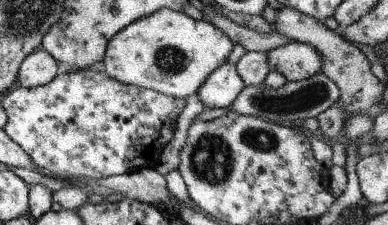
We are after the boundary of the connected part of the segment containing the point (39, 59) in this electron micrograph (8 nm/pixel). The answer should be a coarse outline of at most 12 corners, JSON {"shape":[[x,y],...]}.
{"shape":[[43,49],[19,65],[16,85],[49,83],[61,66]]}

